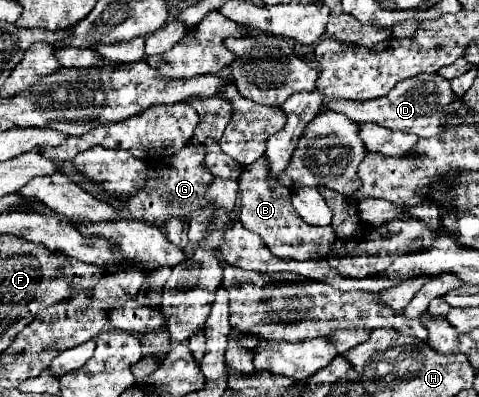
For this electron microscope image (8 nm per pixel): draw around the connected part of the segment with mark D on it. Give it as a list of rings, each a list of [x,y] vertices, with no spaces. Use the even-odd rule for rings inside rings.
[[[421,73],[419,77],[413,77],[411,81],[401,81],[383,99],[375,99],[375,101],[329,101],[327,109],[343,113],[357,123],[377,123],[377,125],[387,127],[391,131],[415,133],[417,137],[433,137],[435,133],[441,133],[439,113],[443,113],[443,107],[447,107],[453,99],[455,99],[455,93],[451,91],[451,85],[447,79],[443,79],[441,75],[435,75],[435,73],[433,75]]]

